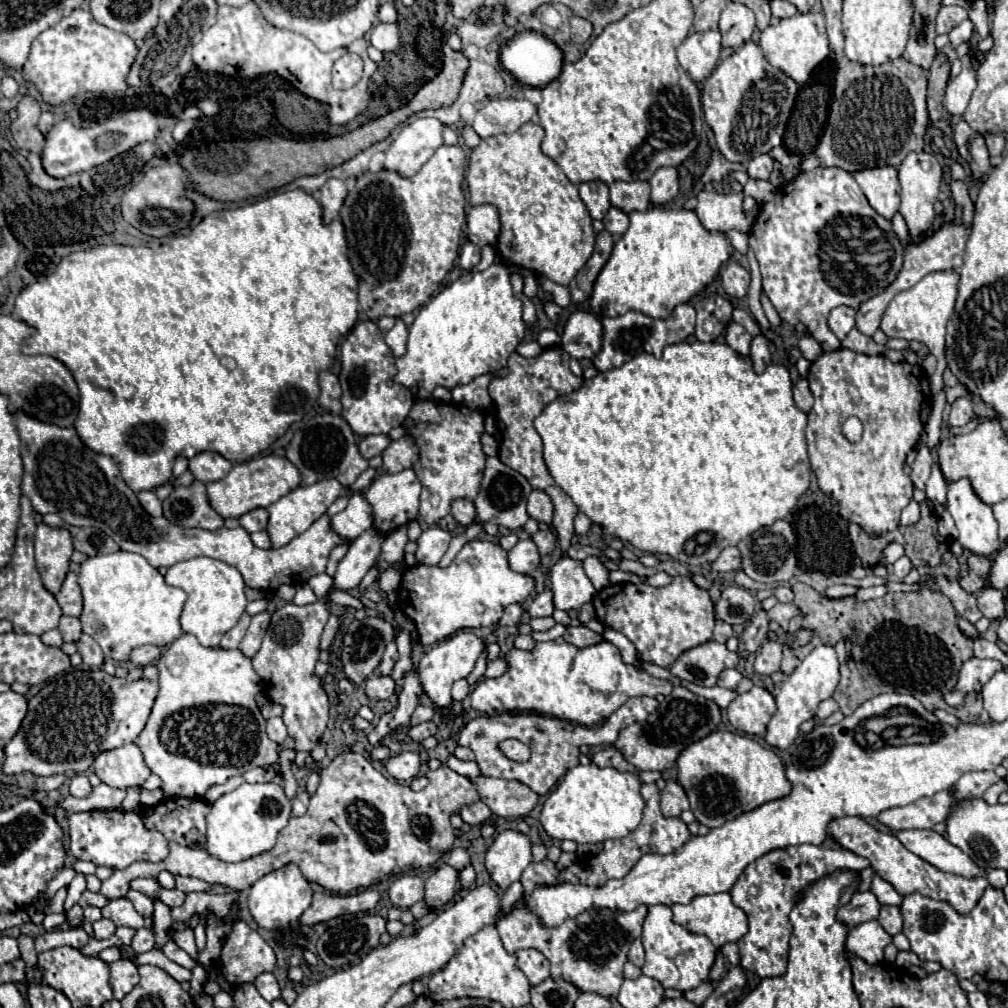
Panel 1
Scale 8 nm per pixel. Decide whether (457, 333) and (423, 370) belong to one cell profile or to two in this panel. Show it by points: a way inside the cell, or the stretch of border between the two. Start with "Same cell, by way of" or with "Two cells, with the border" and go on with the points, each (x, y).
Same cell, by way of (450, 340)

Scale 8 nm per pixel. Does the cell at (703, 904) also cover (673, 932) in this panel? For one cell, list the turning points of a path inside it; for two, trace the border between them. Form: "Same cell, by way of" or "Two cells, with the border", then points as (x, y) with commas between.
Two cells, with the border (671, 906), (676, 923), (680, 923), (680, 925), (686, 927), (688, 931), (692, 931), (692, 933), (708, 937), (714, 944), (714, 947), (716, 947)

